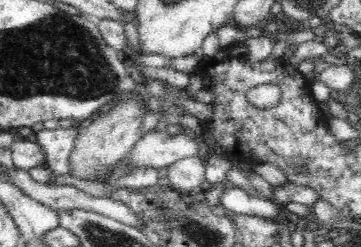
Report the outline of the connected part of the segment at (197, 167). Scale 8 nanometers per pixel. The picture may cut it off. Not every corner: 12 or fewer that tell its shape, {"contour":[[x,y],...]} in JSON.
{"contour":[[181,158],[167,168],[174,190],[204,182],[206,158]]}

